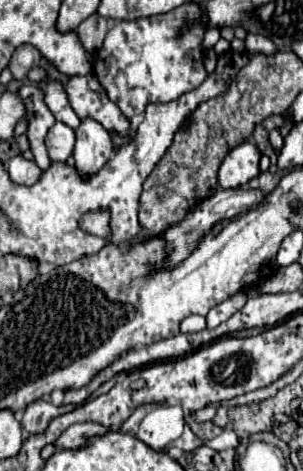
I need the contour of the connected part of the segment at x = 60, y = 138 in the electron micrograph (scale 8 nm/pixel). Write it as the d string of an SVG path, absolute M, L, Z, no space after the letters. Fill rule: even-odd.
M56 121L46 135L46 147L52 161L66 161L74 151L74 131Z

